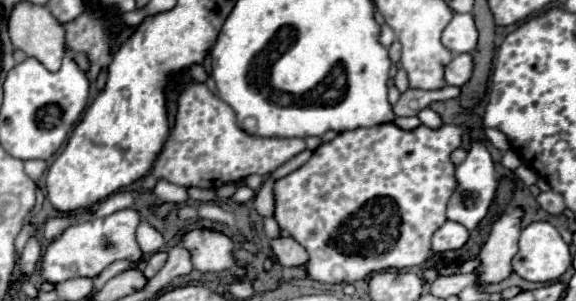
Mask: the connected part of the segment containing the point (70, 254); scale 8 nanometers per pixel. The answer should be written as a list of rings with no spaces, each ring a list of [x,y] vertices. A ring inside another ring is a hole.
[[[123,209],[109,217],[95,217],[83,223],[75,223],[67,227],[53,243],[45,249],[41,257],[41,277],[53,285],[73,279],[73,277],[97,277],[105,267],[115,261],[127,259],[129,263],[139,263],[143,259],[143,251],[137,243],[137,227],[141,223],[141,215],[135,209]]]

